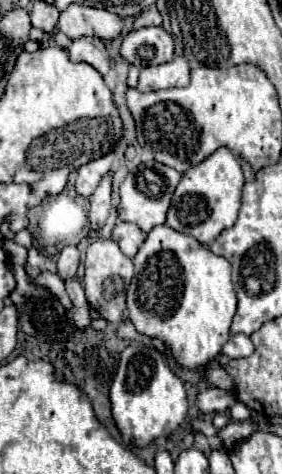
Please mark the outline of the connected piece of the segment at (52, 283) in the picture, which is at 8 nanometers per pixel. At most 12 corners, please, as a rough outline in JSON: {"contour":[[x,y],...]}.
{"contour":[[43,272],[33,282],[49,288],[65,308],[71,306],[63,280],[57,274]]}

